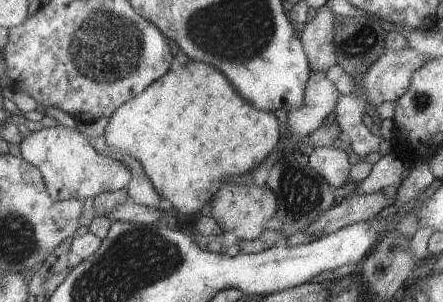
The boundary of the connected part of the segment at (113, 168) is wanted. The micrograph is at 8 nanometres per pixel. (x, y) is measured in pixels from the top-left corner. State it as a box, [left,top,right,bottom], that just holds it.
[19,125,131,202]

